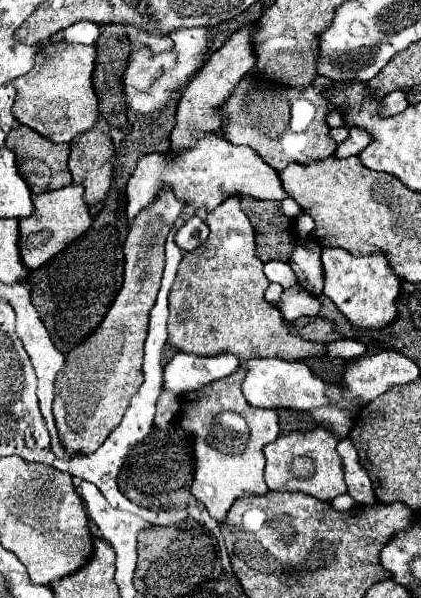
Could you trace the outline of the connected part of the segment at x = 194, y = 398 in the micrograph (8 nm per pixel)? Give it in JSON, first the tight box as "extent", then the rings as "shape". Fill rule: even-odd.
{"extent":[182,367,278,523],"shape":[[[238,367],[232,375],[208,383],[194,393],[182,395],[182,429],[194,437],[194,481],[192,495],[204,503],[210,517],[218,523],[226,517],[230,505],[244,491],[264,495],[268,491],[264,481],[264,445],[278,437],[278,415],[274,409],[252,407],[242,395],[242,381],[246,371]],[[238,415],[238,417],[232,417]],[[236,427],[236,429],[234,429]]]}

